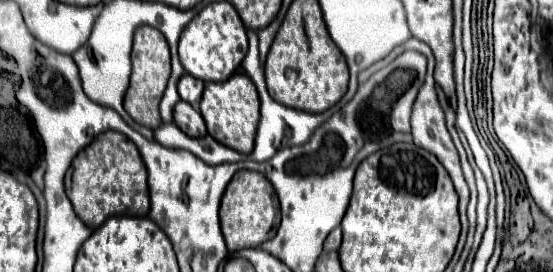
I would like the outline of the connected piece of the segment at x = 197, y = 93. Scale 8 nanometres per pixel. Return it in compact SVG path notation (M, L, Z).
M184 74L178 82L178 94L184 102L190 102L190 104L196 104L202 96L202 90L204 90L204 82L190 76L190 74Z

